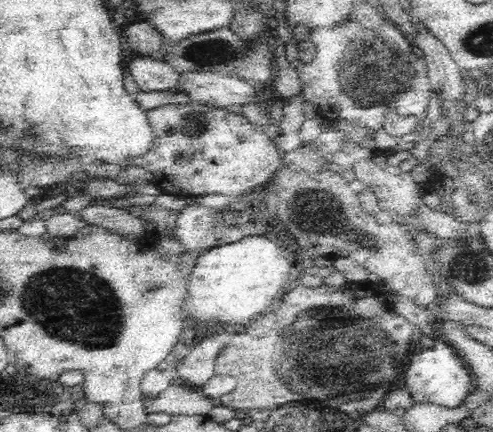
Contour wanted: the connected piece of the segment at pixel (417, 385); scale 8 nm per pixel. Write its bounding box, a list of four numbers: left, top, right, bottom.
[403,337,474,408]

